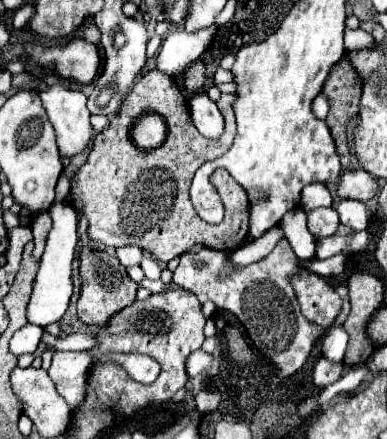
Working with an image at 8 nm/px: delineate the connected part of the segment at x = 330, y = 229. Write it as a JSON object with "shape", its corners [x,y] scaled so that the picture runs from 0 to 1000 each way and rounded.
{"shape":[[[819,472],[793,481],[793,517],[817,544],[866,535],[876,517],[876,490],[860,472]]]}

